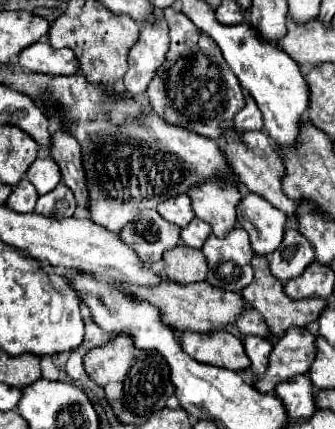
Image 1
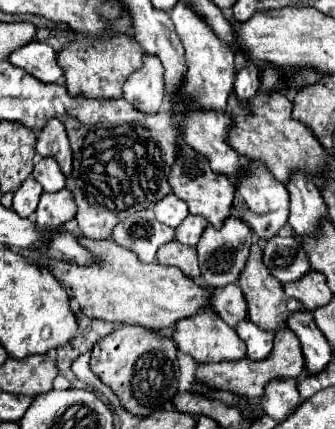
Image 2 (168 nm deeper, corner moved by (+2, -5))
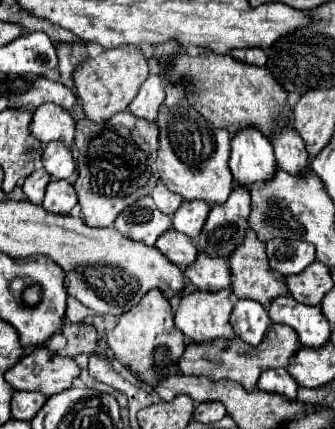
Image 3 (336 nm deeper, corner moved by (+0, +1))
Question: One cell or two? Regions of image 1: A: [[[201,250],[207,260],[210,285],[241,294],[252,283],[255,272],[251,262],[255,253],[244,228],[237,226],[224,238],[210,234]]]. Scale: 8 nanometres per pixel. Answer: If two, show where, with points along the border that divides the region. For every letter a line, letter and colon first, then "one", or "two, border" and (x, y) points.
A: one

